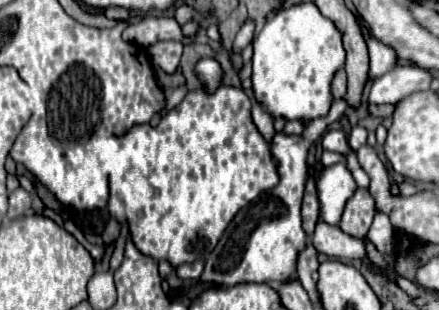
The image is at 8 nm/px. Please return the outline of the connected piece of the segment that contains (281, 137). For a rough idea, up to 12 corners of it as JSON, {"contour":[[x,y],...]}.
{"contour":[[274,136],[280,180],[232,218],[204,282],[278,286],[306,244],[300,206],[312,142],[302,136]]}

